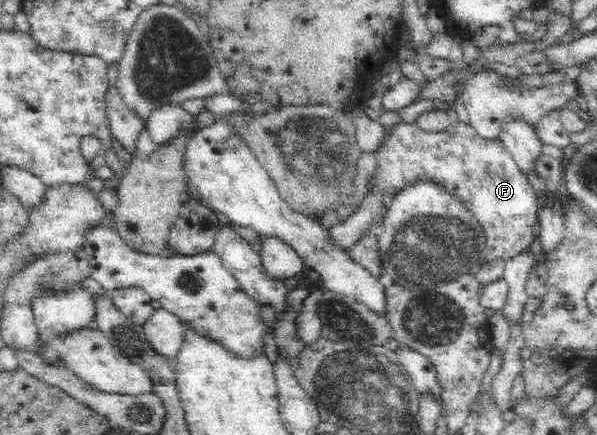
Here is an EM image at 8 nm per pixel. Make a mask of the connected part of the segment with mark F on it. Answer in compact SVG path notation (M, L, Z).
M460 121L434 133L418 128L416 122L400 122L390 125L390 137L376 150L375 159L376 172L372 181L386 203L420 181L439 189L443 187L461 201L486 237L476 266L509 260L536 243L540 209L537 193L498 138L484 139L471 124Z

